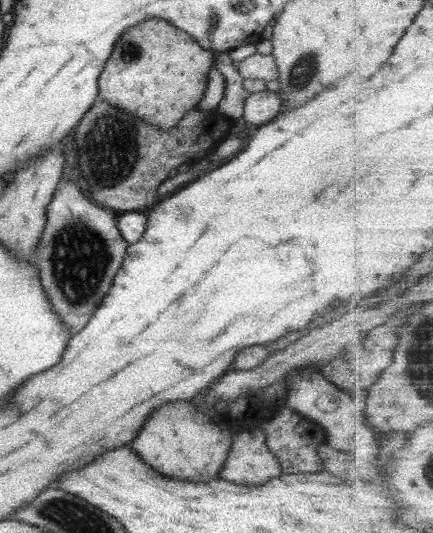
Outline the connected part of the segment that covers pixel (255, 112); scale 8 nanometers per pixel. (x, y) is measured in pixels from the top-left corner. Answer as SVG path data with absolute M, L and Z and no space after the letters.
M261 90L257 93L249 93L243 104L241 122L250 124L266 124L282 111L281 99L277 93L269 90Z

